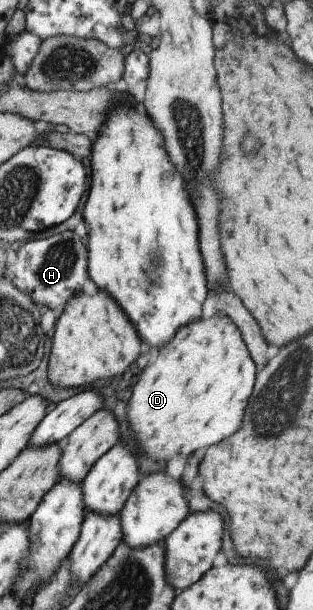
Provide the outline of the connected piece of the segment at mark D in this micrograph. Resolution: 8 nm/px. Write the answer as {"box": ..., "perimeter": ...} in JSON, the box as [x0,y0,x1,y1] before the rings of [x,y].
{"box":[128,316,255,462],"perimeter":[[[226,316],[198,317],[180,326],[142,370],[128,400],[128,424],[140,442],[134,447],[148,452],[155,461],[167,462],[176,452],[186,456],[234,434],[252,392],[255,373],[238,328]]]}

